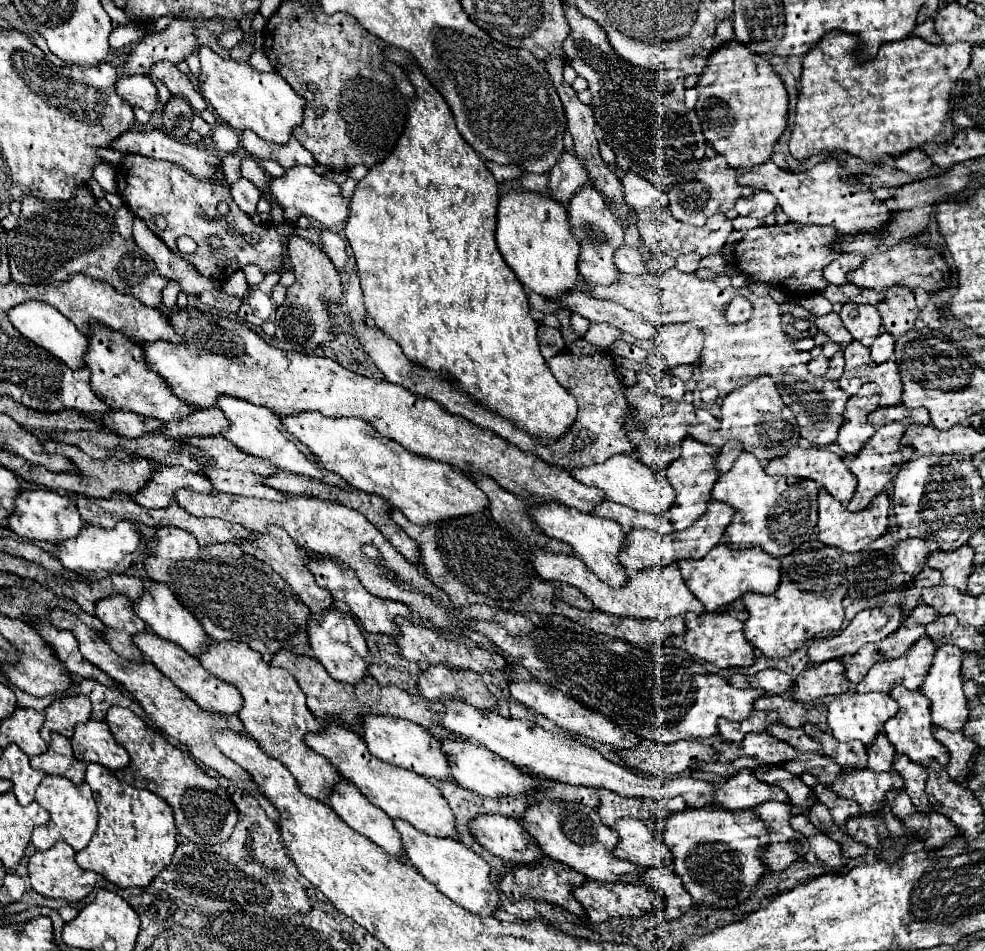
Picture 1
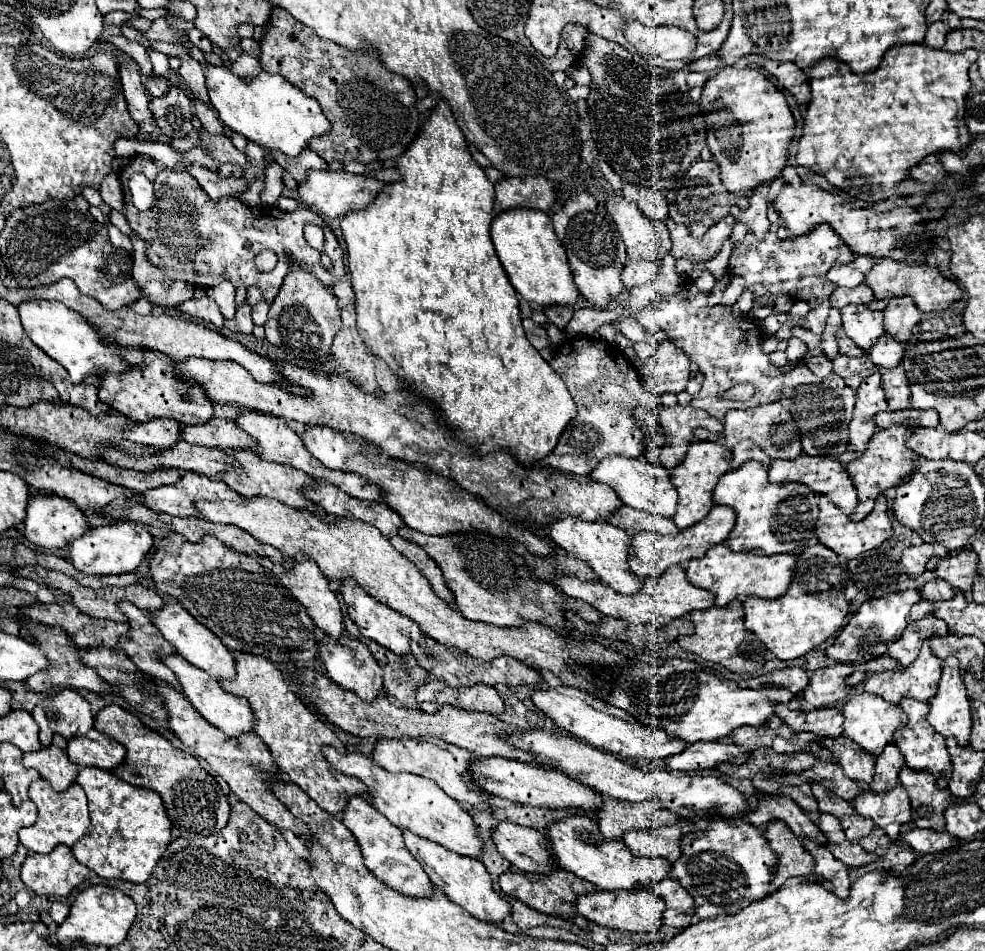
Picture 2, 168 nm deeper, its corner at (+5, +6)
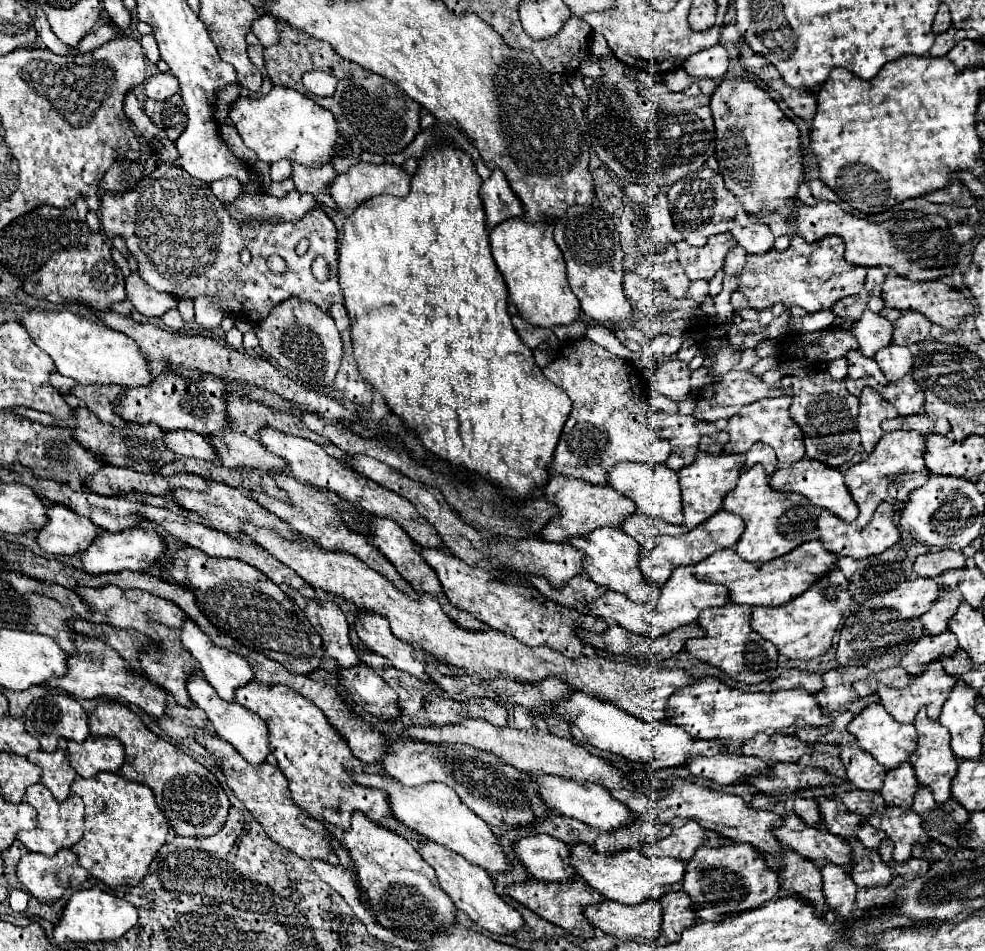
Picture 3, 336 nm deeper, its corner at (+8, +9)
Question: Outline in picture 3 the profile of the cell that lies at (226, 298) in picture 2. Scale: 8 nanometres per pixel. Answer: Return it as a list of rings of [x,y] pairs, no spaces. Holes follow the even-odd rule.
[[[197,299],[195,301],[195,321],[201,327],[219,327],[223,319],[223,311],[219,311],[219,307],[215,307],[215,301],[211,299]]]

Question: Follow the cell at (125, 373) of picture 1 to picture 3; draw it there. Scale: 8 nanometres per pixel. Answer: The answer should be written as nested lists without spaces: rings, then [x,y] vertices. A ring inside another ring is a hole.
[[[157,375],[147,387],[125,389],[115,411],[131,423],[157,423],[163,431],[189,429],[203,437],[213,437],[227,427],[227,383],[213,375],[207,375],[203,383],[191,383],[191,379],[179,375]]]

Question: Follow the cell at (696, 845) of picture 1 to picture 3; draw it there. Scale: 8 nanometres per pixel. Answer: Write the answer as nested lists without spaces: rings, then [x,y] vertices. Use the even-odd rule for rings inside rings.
[[[727,843],[721,849],[703,847],[695,859],[687,861],[683,891],[693,899],[701,921],[723,921],[741,911],[763,907],[779,891],[779,877],[765,865],[765,859],[751,845]]]

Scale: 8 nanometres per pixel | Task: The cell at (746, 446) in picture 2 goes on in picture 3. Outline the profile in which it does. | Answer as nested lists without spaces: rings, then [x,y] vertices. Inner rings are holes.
[[[755,443],[755,445],[745,453],[745,457],[747,457],[747,463],[745,463],[747,469],[753,467],[753,465],[757,465],[757,463],[765,467],[765,473],[767,473],[767,475],[773,475],[775,469],[777,469],[775,451],[773,451],[769,445],[765,445],[765,443]]]

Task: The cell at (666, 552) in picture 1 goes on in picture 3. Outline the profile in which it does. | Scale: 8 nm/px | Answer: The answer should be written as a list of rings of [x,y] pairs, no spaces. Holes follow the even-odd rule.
[[[721,509],[711,519],[707,519],[707,523],[701,523],[699,527],[695,527],[689,533],[683,533],[681,537],[669,537],[669,535],[649,537],[641,545],[641,559],[639,559],[641,571],[649,581],[653,581],[655,585],[661,587],[663,583],[667,583],[667,579],[671,577],[675,567],[679,567],[679,565],[695,565],[695,563],[707,559],[709,555],[713,555],[719,549],[733,547],[741,539],[743,531],[745,531],[743,519],[739,519],[739,515],[731,515],[729,511]]]

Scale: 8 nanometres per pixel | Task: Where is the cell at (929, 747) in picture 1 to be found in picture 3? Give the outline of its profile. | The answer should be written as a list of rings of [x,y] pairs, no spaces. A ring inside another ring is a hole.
[[[921,711],[913,723],[917,727],[917,735],[919,735],[919,743],[917,743],[917,751],[915,755],[911,755],[911,765],[915,767],[915,775],[919,779],[921,785],[929,787],[933,791],[933,797],[937,803],[947,803],[951,799],[951,781],[957,775],[959,763],[953,755],[953,751],[949,749],[949,735],[947,729],[941,727],[941,723],[935,723],[927,717],[925,711]]]

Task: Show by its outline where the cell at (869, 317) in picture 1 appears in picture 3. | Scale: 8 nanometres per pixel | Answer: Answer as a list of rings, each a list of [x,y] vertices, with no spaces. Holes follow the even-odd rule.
[[[865,311],[863,317],[855,321],[851,331],[857,337],[865,357],[875,357],[879,349],[893,343],[893,323],[873,311]]]

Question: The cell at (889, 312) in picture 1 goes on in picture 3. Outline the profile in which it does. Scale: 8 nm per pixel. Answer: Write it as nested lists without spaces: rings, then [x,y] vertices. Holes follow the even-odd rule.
[[[907,311],[899,321],[895,321],[893,331],[893,343],[895,345],[911,345],[931,339],[929,335],[931,323],[925,319],[925,315],[915,315],[915,311]]]

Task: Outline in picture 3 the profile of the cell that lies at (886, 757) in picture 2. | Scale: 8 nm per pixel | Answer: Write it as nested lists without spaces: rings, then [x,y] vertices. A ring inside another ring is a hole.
[[[903,763],[903,767],[897,767],[895,771],[887,771],[881,795],[889,807],[903,807],[903,811],[909,811],[917,789],[919,789],[919,781],[915,777],[911,763]]]

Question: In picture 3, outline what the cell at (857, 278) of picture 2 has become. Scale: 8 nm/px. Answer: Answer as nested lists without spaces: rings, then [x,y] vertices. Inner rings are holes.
[[[869,267],[867,269],[867,283],[865,283],[865,289],[867,291],[873,291],[877,285],[881,285],[885,281],[885,277],[889,275],[889,267]]]

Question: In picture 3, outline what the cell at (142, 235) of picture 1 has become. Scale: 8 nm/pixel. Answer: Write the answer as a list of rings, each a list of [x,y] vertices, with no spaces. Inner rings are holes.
[[[131,273],[125,281],[127,299],[133,303],[133,307],[145,315],[145,317],[161,317],[169,309],[177,307],[177,299],[173,295],[163,295],[149,287],[139,273]]]

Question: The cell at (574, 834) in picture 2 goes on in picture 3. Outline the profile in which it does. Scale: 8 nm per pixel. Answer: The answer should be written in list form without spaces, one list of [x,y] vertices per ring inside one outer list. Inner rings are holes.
[[[575,845],[571,847],[571,865],[575,867],[577,875],[583,877],[589,887],[599,891],[611,901],[619,901],[623,905],[637,905],[647,899],[661,899],[669,891],[681,889],[685,863],[671,857],[647,857],[635,849],[621,851],[619,855],[611,855],[611,859],[603,859],[603,855],[595,855],[591,847]]]

